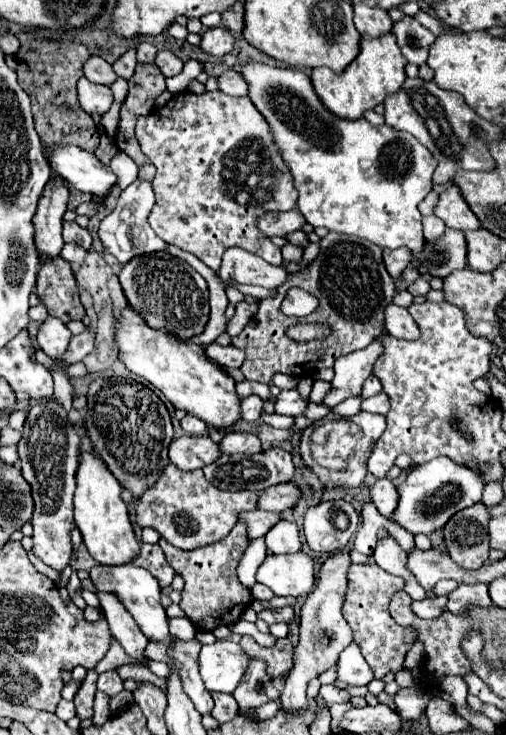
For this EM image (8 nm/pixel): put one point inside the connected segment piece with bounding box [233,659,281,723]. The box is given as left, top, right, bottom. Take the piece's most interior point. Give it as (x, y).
(257, 688)

